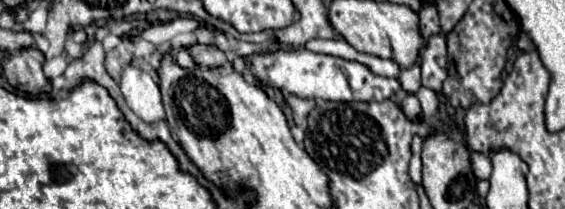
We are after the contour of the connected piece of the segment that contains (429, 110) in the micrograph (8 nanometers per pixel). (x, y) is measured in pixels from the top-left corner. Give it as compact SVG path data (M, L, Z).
M420 87L420 91L416 93L416 97L420 99L422 103L422 113L424 113L424 119L426 121L432 121L434 119L434 113L438 109L438 97L434 91L426 89L426 87Z

